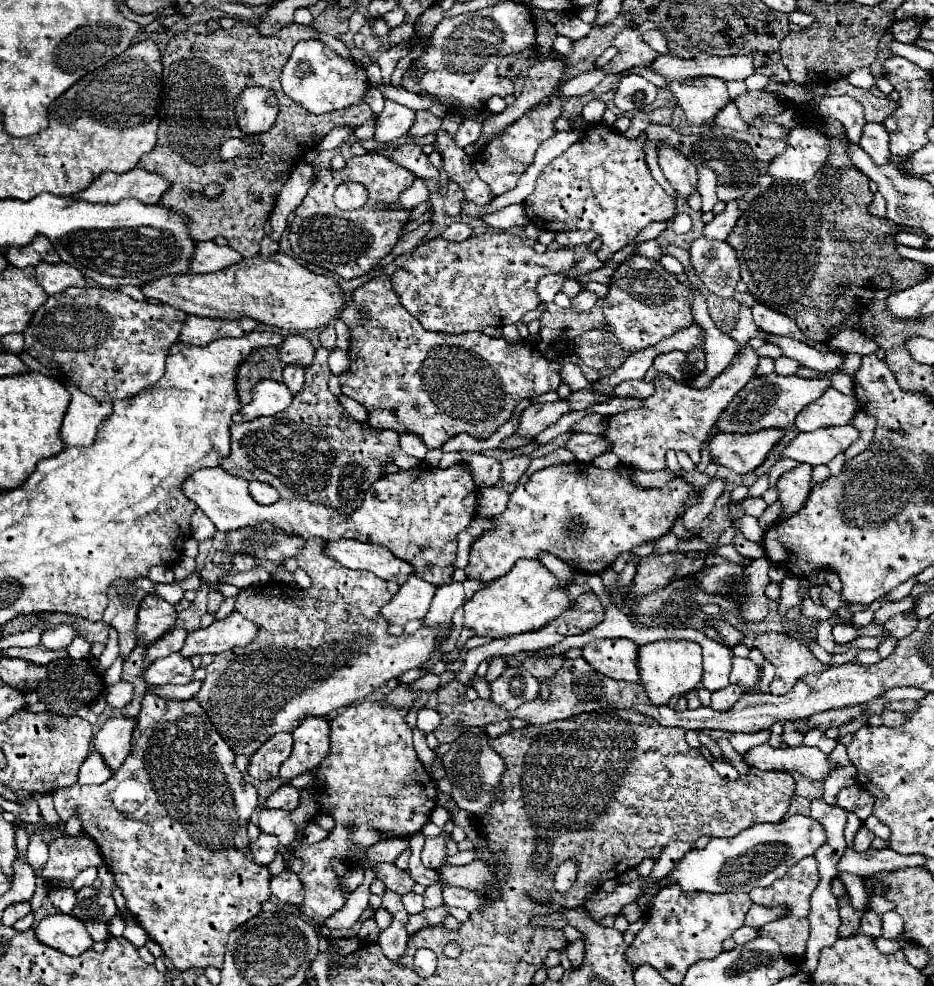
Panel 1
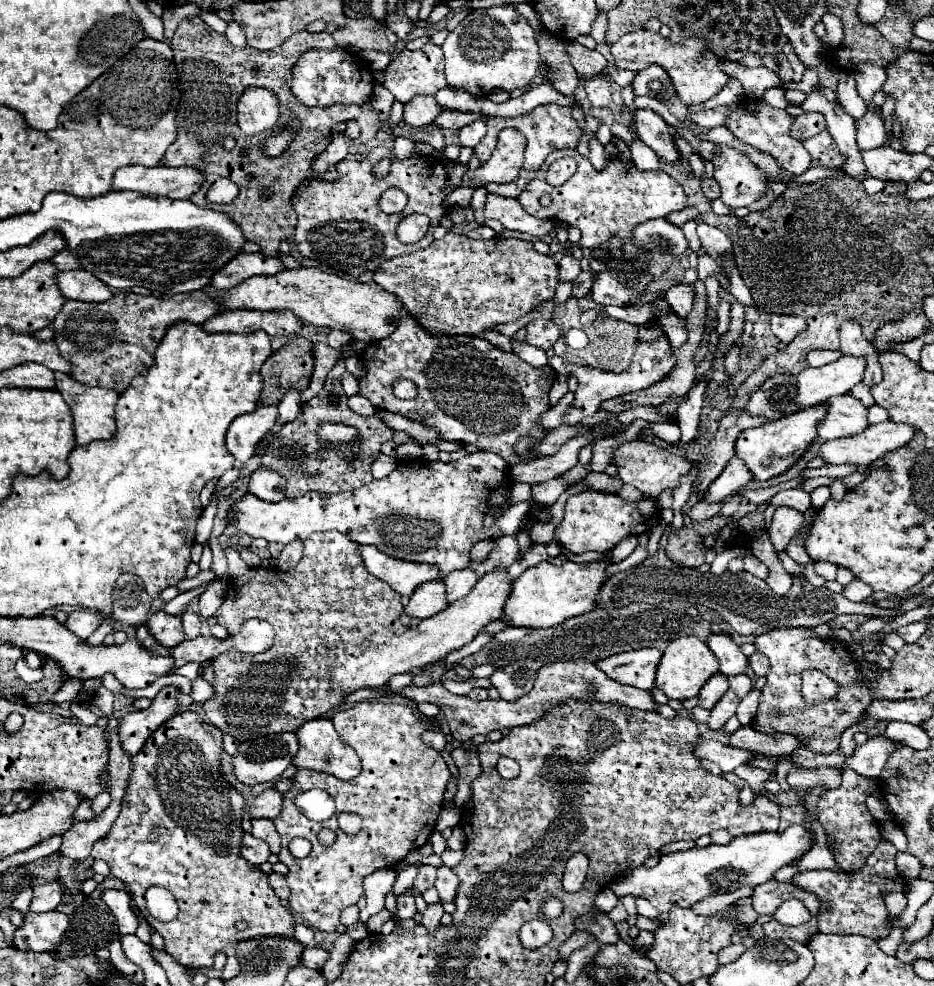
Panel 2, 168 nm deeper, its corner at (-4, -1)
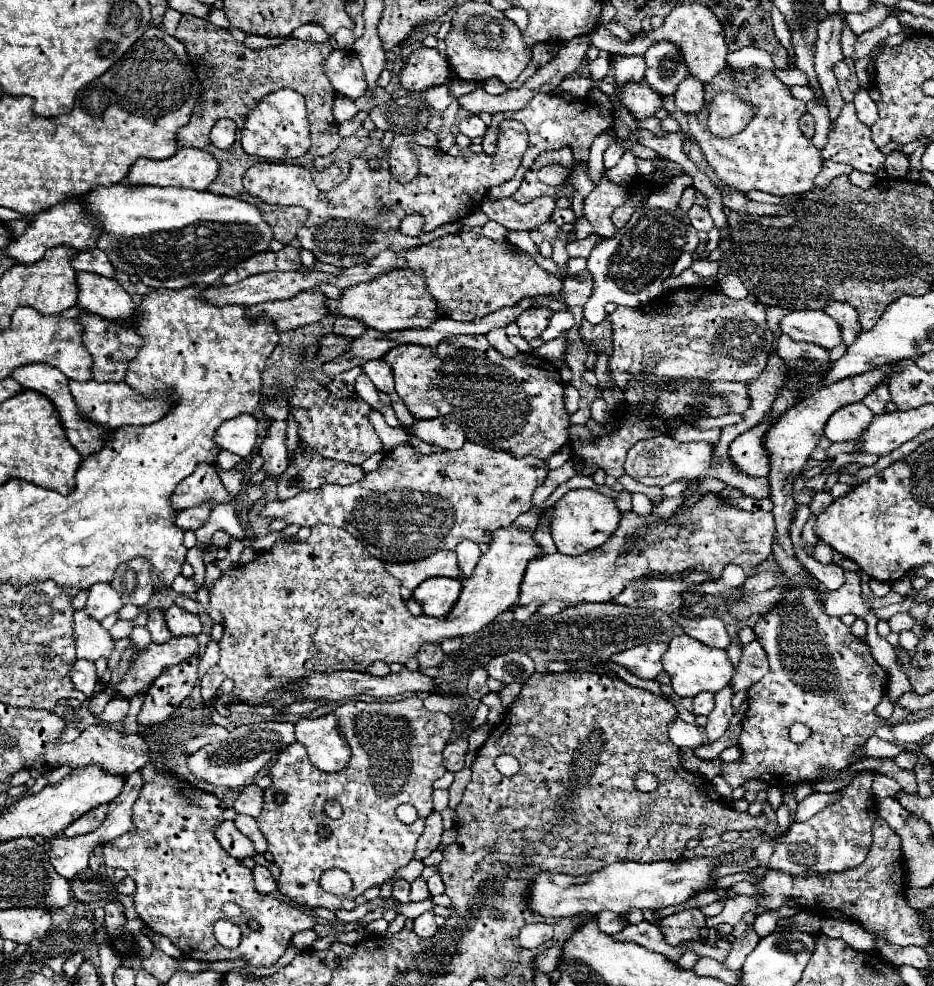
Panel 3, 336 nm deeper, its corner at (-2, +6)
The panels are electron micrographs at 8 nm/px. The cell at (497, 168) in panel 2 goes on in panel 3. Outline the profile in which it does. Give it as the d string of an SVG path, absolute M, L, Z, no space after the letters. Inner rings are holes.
M507 119L499 125L499 145L495 155L471 153L469 149L463 149L459 157L451 157L439 149L413 145L413 151L419 157L419 175L405 185L393 181L389 173L389 151L381 145L371 145L359 157L351 159L349 177L329 191L319 191L305 167L267 161L253 165L243 175L243 187L261 203L305 207L309 217L297 231L301 247L309 249L317 261L345 269L371 261L385 249L403 251L421 245L419 237L405 237L397 233L399 221L407 213L421 213L425 217L423 231L429 233L445 223L459 221L465 215L477 211L491 185L501 185L515 175L525 149L525 127L519 121ZM369 157L377 157L381 161L377 171L369 169Z

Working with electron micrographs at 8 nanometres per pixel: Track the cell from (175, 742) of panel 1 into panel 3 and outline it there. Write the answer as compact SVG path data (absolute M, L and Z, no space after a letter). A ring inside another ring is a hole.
M159 743L157 751L149 751L149 761L145 767L139 769L143 777L143 787L139 791L139 797L133 805L133 831L121 835L119 839L111 841L109 845L103 845L103 861L111 869L123 869L127 875L137 883L137 891L133 895L135 909L143 923L151 927L157 933L163 933L171 939L171 943L187 957L197 961L235 961L243 959L251 967L271 967L277 963L277 959L285 953L289 947L289 939L303 929L313 929L315 919L313 915L307 915L301 909L291 907L289 903L257 893L253 885L253 871L245 867L239 859L231 857L221 849L215 831L217 825L221 825L221 815L225 811L225 801L215 797L213 793L207 793L183 779L179 779L173 771L167 771L165 767L159 767L165 759L169 759L165 743ZM233 901L241 907L241 915L231 919L237 923L243 931L241 945L237 949L225 949L219 943L215 943L213 937L213 923L219 919L227 919L223 913L223 903ZM247 919L255 919L259 923L259 929L247 927Z

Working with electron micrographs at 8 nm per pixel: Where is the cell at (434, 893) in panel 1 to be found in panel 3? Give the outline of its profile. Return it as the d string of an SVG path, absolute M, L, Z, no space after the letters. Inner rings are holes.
M425 911L423 915L419 915L415 919L415 927L413 931L419 935L419 937L431 937L437 933L437 923L435 923L435 913L433 911Z

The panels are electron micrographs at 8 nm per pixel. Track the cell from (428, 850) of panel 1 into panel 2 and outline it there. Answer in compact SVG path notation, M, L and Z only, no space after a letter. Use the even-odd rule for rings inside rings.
M421 866L419 868L419 874L417 874L417 878L415 878L415 884L413 884L413 888L419 892L419 894L423 894L425 890L429 890L429 888L433 888L433 884L435 884L435 868L433 866Z

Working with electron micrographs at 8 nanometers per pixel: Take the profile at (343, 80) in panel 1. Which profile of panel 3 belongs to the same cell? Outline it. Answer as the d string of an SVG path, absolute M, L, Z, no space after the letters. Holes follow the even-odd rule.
M331 51L329 57L325 57L323 61L323 69L339 95L355 101L367 93L361 61L357 61L357 57L353 57L351 51Z

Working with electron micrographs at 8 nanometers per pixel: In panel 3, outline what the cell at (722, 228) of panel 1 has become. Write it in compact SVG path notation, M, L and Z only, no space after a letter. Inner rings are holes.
M731 67L723 69L709 85L705 85L705 103L709 105L717 93L727 93L727 91L737 93L739 97L745 97L745 101L755 103L757 123L753 123L753 129L745 131L745 137L739 137L739 135L737 137L713 137L713 133L709 133L709 127L707 127L707 107L699 115L687 115L689 131L691 131L693 139L699 143L705 161L709 163L709 167L713 169L713 173L717 175L721 185L741 191L741 193L759 189L759 191L779 195L779 197L809 191L813 187L813 179L817 177L817 173L823 167L823 157L821 157L821 151L813 145L813 141L807 139L803 135L803 131L799 129L799 119L805 113L805 103L791 97L787 85L777 81L777 77L773 77L773 73L769 73L767 69L759 69L759 67L745 69L745 71L735 71Z

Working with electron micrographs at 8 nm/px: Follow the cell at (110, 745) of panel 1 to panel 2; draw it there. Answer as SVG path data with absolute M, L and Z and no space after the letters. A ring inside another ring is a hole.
M165 686L151 702L151 706L147 710L135 710L131 714L127 714L121 724L119 724L119 738L123 744L123 750L127 754L137 754L143 744L147 742L147 738L151 736L151 732L155 732L161 724L165 724L171 716L177 714L177 694L179 688L177 686Z

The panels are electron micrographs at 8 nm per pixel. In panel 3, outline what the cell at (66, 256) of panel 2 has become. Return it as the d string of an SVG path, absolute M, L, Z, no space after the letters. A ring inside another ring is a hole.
M79 251L75 259L71 259L71 267L75 271L91 271L103 277L115 277L115 269L109 265L109 259L101 251Z

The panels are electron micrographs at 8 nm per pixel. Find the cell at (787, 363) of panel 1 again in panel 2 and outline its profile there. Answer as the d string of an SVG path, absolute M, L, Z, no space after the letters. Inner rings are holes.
M815 350L815 352L809 352L809 366L825 366L829 362L835 362L837 358L841 356L839 350L833 350L833 352L821 352L821 350Z

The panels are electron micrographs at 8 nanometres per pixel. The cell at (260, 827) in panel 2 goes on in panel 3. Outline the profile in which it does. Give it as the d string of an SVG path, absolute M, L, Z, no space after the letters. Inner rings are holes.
M237 815L235 817L235 827L253 841L255 845L255 851L257 853L265 853L267 851L267 841L265 841L265 835L261 833L257 821L253 817L247 817L247 815Z

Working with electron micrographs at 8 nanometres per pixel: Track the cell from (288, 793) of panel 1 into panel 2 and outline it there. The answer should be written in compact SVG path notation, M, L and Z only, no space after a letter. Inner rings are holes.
M267 788L253 800L253 806L251 806L249 814L251 814L251 818L269 818L269 820L273 820L275 816L279 816L281 804L283 804L283 794L277 792L275 788Z

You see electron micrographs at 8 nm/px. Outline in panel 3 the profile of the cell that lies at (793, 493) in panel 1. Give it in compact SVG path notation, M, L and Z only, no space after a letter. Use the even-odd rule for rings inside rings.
M713 493L705 495L695 507L683 509L665 521L659 521L653 515L639 517L637 513L627 511L623 513L617 531L609 537L609 541L605 541L605 545L601 545L601 549L593 549L579 557L553 553L531 559L521 581L519 603L605 603L615 599L621 589L635 579L641 579L649 573L689 571L697 563L701 563L705 571L713 575L713 579L721 577L721 571L727 563L737 563L747 575L751 575L751 567L759 565L771 555L775 533L773 513L739 511L721 503L721 499Z

